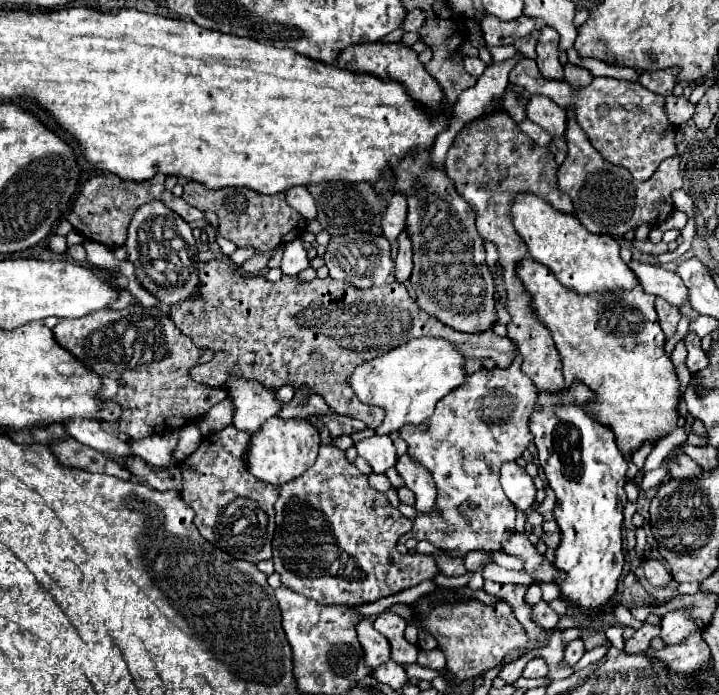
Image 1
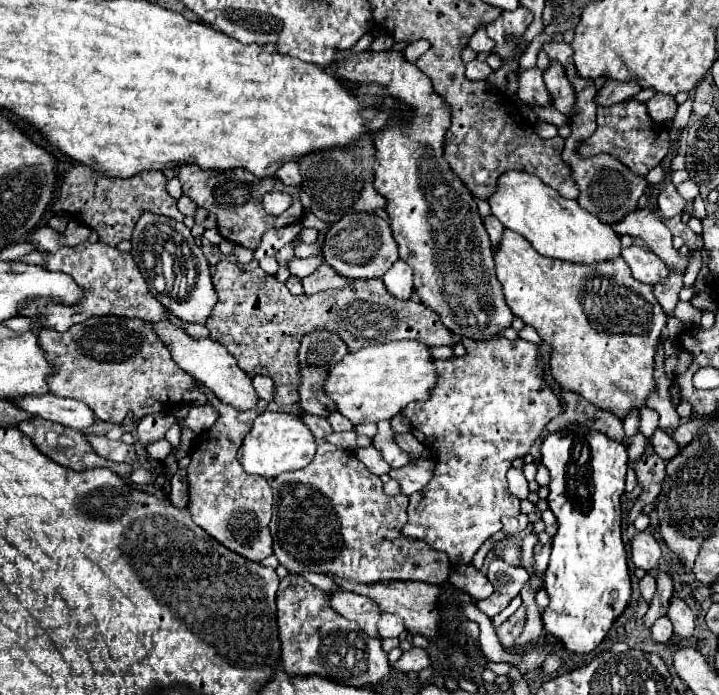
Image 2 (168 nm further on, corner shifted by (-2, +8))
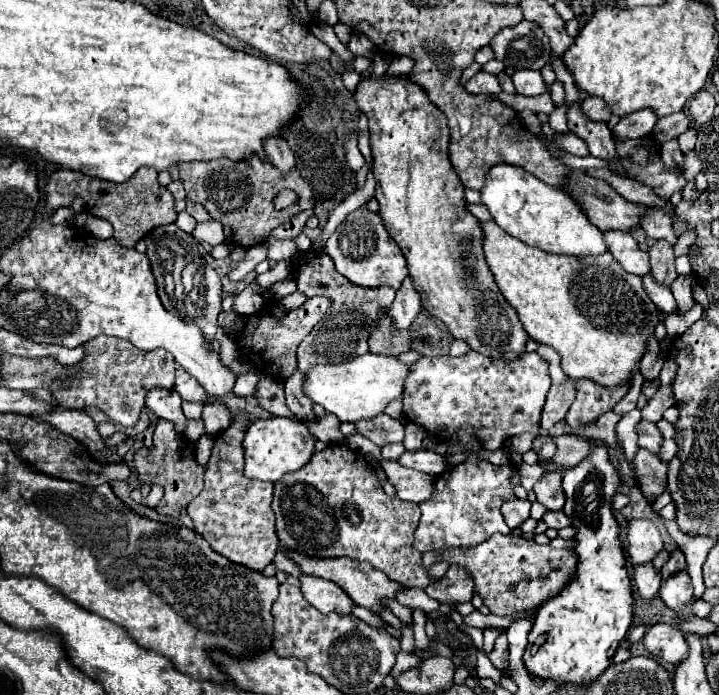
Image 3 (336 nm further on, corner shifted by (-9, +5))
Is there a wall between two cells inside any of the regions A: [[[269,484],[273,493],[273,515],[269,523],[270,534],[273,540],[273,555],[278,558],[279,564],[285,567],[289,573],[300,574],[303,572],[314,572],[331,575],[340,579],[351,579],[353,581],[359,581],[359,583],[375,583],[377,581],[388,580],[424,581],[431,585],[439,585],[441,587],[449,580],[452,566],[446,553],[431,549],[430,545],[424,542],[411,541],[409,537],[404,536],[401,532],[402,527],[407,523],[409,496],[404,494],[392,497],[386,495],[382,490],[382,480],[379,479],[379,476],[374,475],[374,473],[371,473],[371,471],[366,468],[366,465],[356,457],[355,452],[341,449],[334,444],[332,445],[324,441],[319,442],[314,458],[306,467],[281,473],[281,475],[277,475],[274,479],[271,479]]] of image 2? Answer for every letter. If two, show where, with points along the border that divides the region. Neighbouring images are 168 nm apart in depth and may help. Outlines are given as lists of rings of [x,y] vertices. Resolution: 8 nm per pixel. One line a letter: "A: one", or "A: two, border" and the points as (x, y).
A: one

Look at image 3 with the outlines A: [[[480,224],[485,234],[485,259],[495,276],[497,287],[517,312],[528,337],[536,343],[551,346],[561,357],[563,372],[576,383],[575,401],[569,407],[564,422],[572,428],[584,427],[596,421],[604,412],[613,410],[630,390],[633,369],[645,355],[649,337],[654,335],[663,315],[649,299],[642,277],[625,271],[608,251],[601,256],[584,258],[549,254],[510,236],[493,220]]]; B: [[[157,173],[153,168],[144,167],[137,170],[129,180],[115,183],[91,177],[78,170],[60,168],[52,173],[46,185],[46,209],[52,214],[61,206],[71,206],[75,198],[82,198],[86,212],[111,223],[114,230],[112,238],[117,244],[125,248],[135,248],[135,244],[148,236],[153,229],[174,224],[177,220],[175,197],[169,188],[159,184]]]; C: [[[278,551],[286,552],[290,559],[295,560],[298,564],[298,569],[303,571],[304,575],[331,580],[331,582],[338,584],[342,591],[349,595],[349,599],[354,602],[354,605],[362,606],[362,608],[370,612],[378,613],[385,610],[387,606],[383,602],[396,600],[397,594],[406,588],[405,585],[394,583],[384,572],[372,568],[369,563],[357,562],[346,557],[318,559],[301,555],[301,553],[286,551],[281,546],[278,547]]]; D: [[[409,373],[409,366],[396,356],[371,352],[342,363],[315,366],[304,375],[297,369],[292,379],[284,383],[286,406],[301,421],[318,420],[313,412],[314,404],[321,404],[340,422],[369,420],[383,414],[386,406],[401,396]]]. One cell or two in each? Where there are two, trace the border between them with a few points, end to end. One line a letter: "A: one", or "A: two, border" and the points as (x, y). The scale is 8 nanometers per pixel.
A: two, border (576, 383), (581, 378), (588, 378), (605, 387), (629, 387)
B: one
C: one
D: two, border (304, 375), (304, 392), (314, 403)

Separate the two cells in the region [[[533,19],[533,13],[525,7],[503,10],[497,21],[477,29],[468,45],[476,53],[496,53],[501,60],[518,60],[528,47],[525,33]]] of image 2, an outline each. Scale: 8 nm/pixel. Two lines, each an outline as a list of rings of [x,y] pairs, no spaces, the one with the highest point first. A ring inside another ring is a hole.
[[[525,7],[503,10],[497,21],[485,27],[486,34],[495,44],[491,53],[496,53],[501,60],[518,60],[528,47],[525,33],[533,19],[533,13]]]
[[[480,27],[477,29],[476,33],[472,35],[472,38],[468,42],[468,45],[470,46],[470,49],[476,53],[491,53],[495,47],[494,42],[486,34],[485,27]]]

